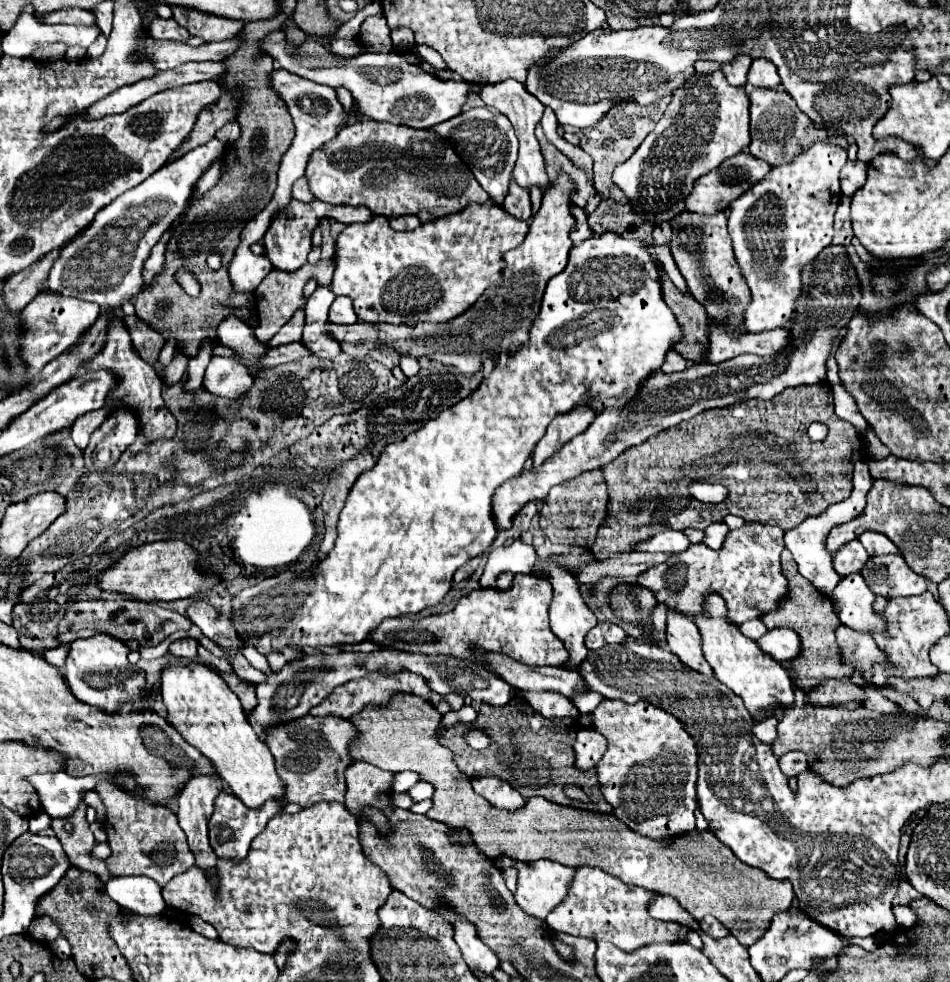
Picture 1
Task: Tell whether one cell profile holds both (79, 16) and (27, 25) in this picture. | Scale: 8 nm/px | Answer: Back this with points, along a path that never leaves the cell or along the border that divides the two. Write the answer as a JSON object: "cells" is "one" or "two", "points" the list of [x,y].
{"cells":"two","points":[[40,22],[47,23],[50,25],[87,25],[89,26],[89,28],[97,26]]}

